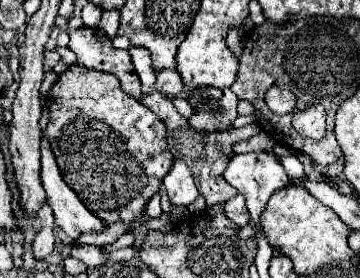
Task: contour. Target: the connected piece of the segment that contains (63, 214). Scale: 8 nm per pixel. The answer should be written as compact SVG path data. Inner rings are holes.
M42 136L40 150L42 150L40 178L42 178L44 190L48 194L48 206L54 210L56 226L62 228L72 240L84 232L92 232L92 234L102 232L104 230L102 220L98 220L98 216L90 214L90 210L78 200L74 190L62 180L46 136Z

